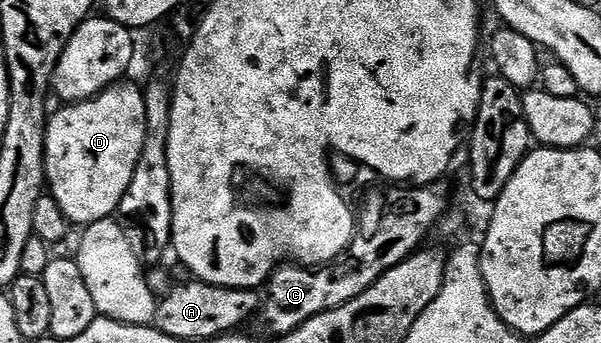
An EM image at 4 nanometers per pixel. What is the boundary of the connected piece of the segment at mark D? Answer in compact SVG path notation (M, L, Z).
M128 82L114 83L84 103L61 106L61 111L53 110L48 120L44 142L46 191L54 201L58 201L69 224L76 226L77 223L77 228L83 229L96 221L113 218L120 210L130 177L134 177L134 165L138 165L138 157L146 141L146 101L143 90Z

